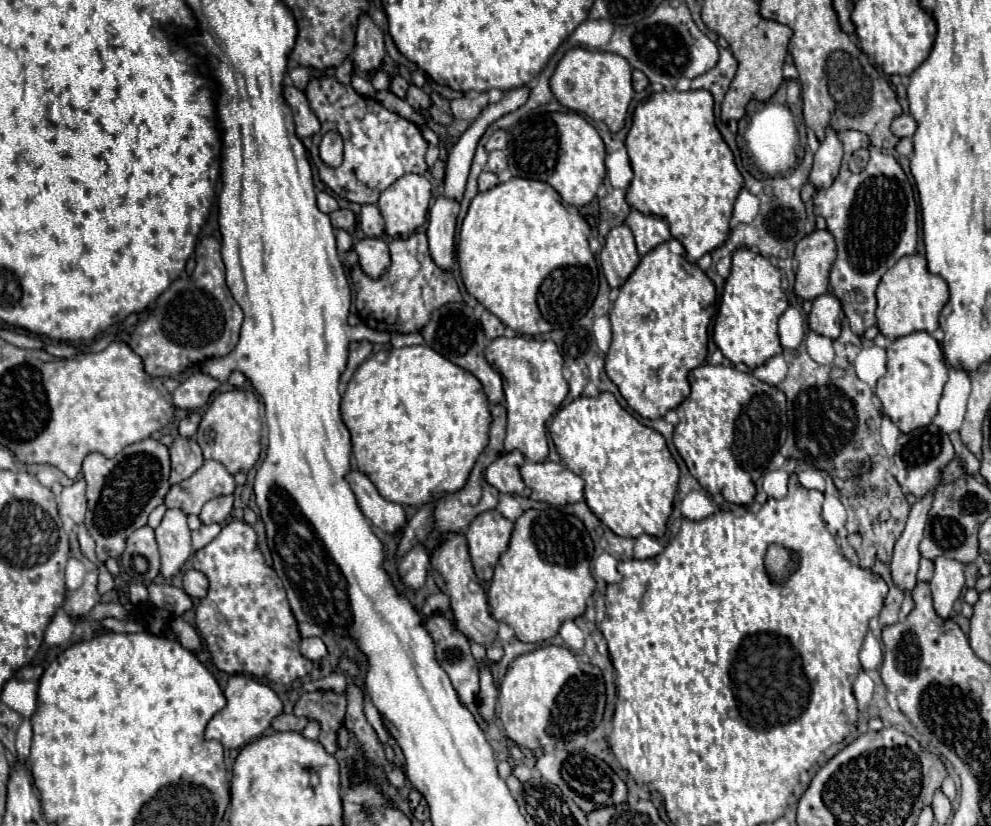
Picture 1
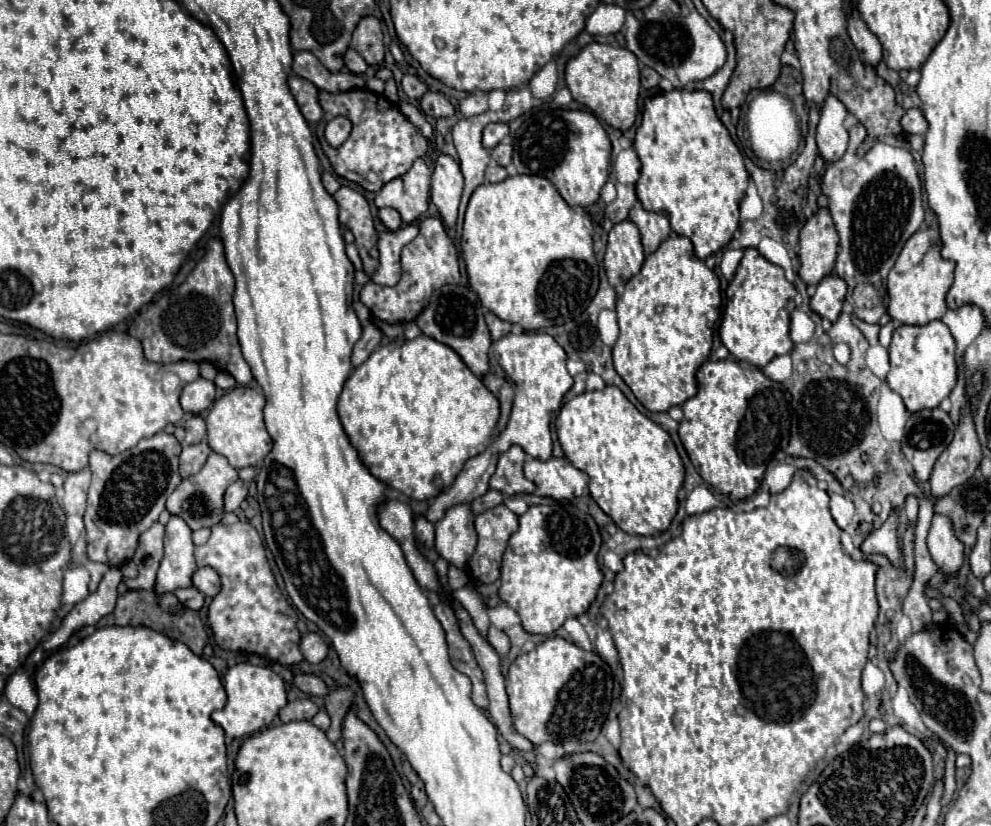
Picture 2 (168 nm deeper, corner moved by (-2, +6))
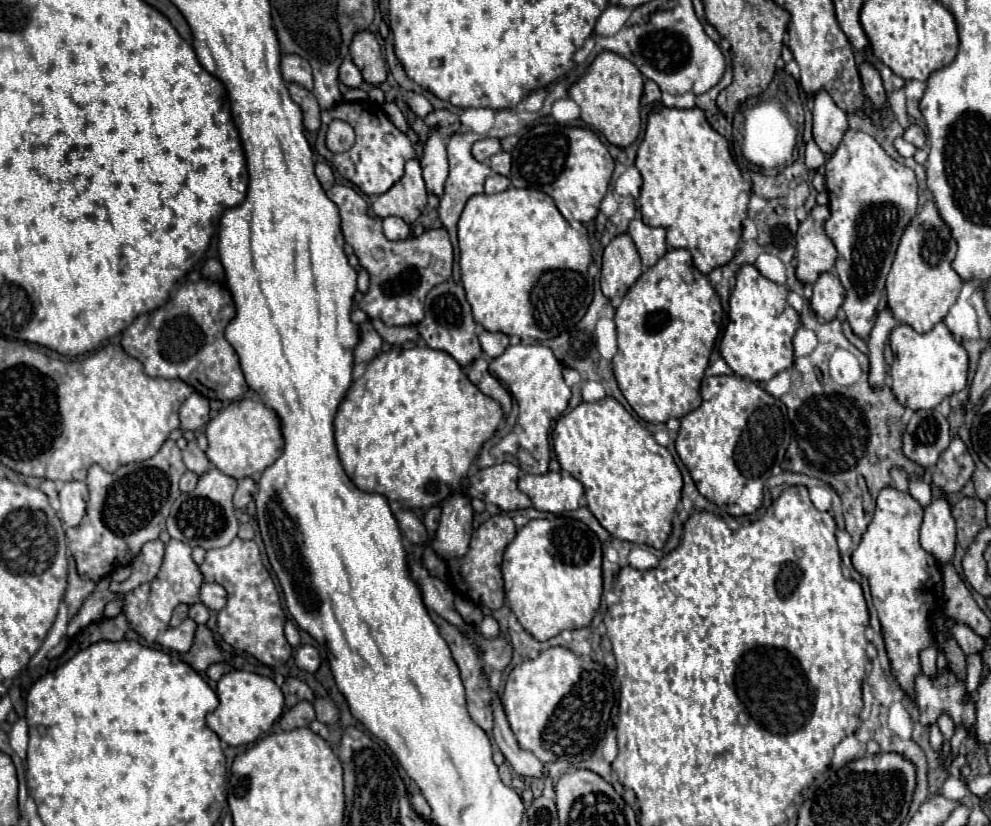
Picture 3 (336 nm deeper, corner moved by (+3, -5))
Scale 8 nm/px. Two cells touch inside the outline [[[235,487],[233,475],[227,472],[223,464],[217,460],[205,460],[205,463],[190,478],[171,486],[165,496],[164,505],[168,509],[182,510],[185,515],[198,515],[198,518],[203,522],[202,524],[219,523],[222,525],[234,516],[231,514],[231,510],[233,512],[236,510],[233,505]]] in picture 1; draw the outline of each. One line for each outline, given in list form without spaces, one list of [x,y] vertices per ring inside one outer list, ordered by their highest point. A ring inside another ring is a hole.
[[[205,460],[190,478],[171,486],[165,496],[168,509],[182,510],[185,515],[199,515],[205,503],[217,496],[234,493],[233,475],[217,460]]]
[[[233,494],[217,496],[217,498],[205,503],[198,515],[198,518],[203,522],[202,524],[219,523],[222,525],[233,518],[234,514],[231,514],[231,510],[233,512],[236,510],[233,505],[233,497]]]

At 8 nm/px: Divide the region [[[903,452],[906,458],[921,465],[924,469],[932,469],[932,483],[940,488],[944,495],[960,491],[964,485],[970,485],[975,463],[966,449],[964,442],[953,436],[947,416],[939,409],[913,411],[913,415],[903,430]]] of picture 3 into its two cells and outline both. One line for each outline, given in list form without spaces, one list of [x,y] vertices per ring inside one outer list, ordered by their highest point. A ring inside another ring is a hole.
[[[935,408],[913,411],[901,437],[906,458],[932,469],[950,445],[952,432],[947,416]]]
[[[953,436],[950,445],[940,455],[936,466],[932,468],[932,483],[940,488],[944,495],[960,491],[964,485],[970,485],[975,463],[964,442]]]

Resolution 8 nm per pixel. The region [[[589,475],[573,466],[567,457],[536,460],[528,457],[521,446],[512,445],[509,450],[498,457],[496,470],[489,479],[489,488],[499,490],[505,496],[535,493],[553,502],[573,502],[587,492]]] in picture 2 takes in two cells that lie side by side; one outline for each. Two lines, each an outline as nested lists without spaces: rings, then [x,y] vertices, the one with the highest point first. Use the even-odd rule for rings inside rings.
[[[512,445],[504,454],[500,454],[496,470],[489,479],[489,488],[499,490],[505,496],[534,493],[535,485],[523,473],[526,457],[526,452],[517,445]]]
[[[527,456],[523,473],[535,485],[536,496],[553,502],[573,502],[588,489],[589,475],[573,466],[567,457],[543,461]]]

